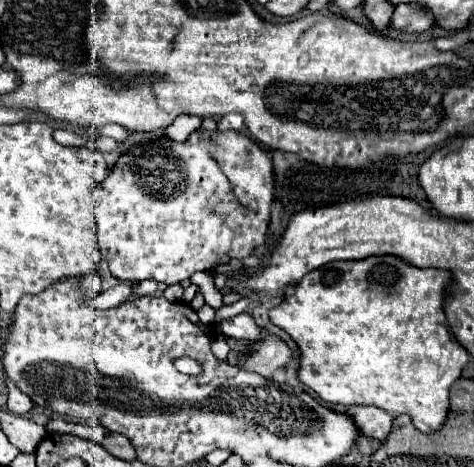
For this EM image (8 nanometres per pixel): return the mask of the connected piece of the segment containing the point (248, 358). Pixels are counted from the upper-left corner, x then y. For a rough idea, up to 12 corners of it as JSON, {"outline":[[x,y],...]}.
{"outline":[[266,329],[256,343],[228,337],[230,365],[272,377],[292,349]]}

